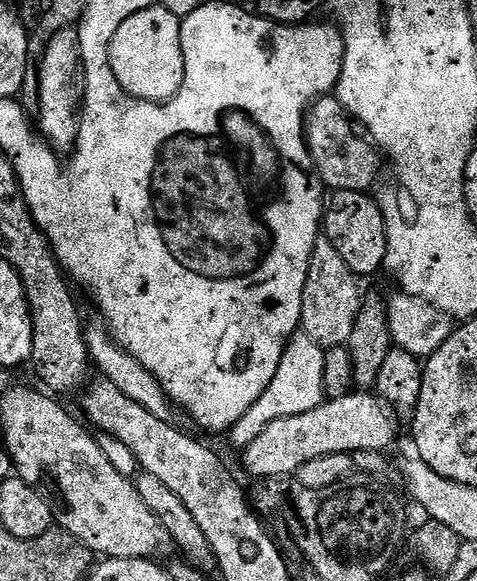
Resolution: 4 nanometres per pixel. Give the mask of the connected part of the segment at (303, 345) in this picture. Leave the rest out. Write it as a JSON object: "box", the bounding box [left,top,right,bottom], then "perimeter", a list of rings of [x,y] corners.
{"box":[232,331,326,450],"perimeter":[[[297,331],[296,335],[289,340],[284,348],[282,362],[278,362],[278,374],[274,374],[274,382],[266,386],[262,398],[242,414],[242,418],[232,429],[232,444],[237,450],[243,450],[262,434],[262,430],[270,422],[278,418],[290,418],[294,414],[306,414],[306,410],[314,410],[318,405],[323,404],[326,397],[324,395],[324,354],[325,349],[314,342],[304,331]]]}

